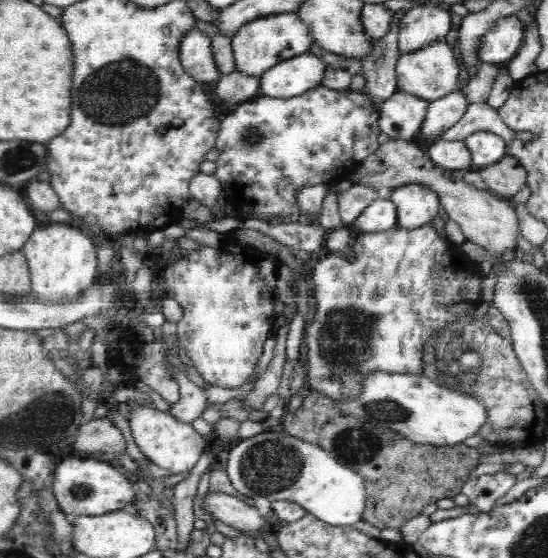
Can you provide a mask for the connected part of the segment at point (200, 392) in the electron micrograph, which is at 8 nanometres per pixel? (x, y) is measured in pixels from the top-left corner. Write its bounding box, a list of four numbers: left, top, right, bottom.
[168,374,208,423]

